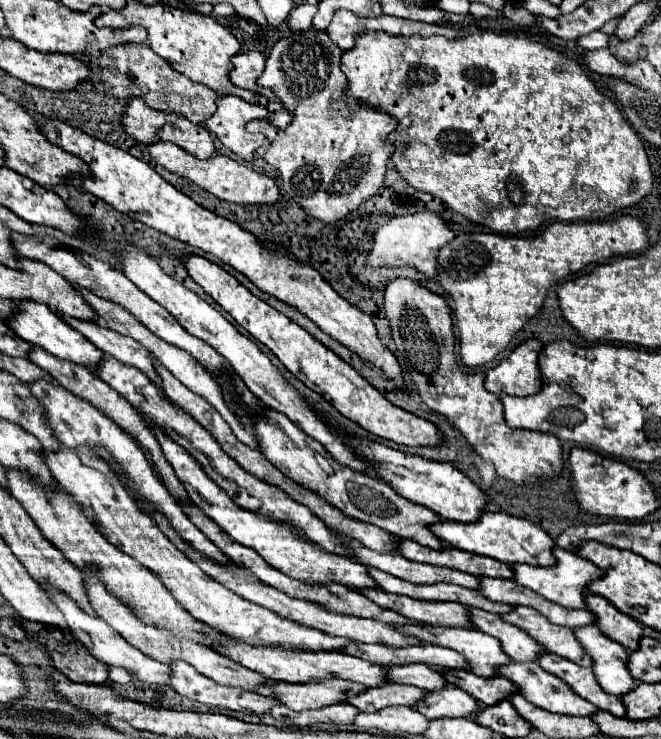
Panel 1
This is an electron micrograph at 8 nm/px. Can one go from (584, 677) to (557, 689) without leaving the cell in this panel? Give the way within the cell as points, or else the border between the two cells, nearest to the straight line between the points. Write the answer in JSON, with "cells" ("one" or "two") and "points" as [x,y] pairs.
{"cells":"two","points":[[537,661],[544,670],[547,670],[550,674],[555,674],[564,682],[567,682],[578,696],[597,706],[599,711]]}

